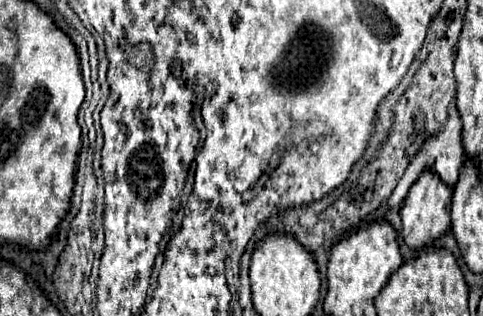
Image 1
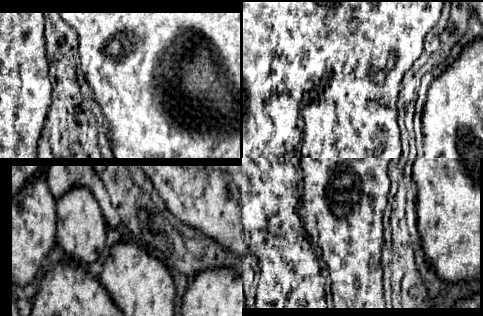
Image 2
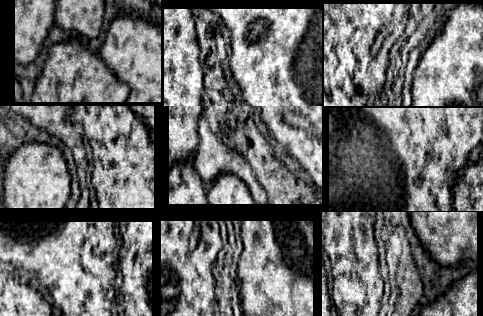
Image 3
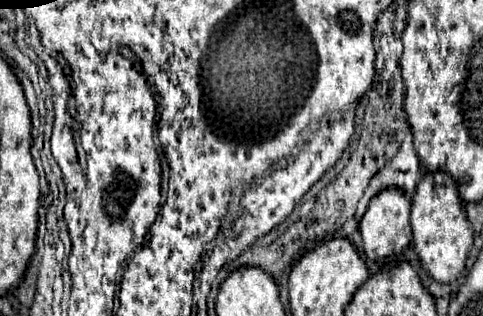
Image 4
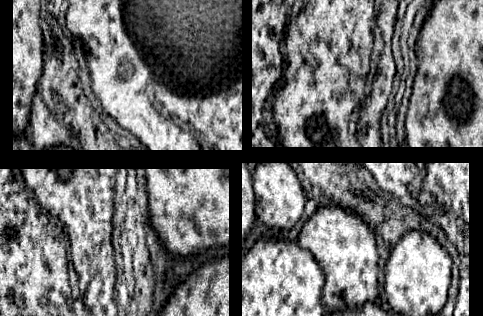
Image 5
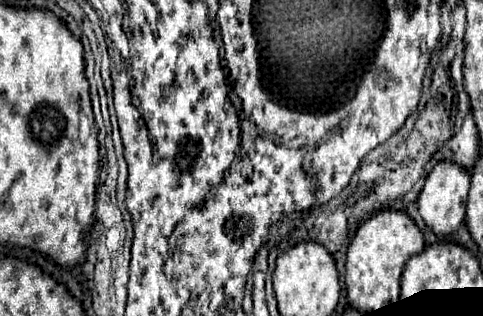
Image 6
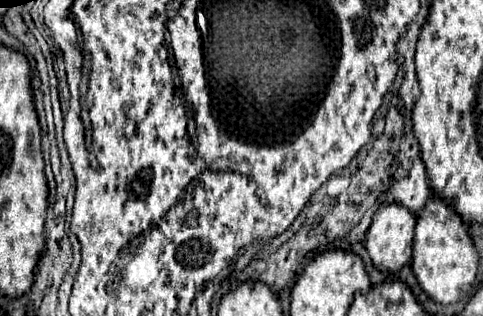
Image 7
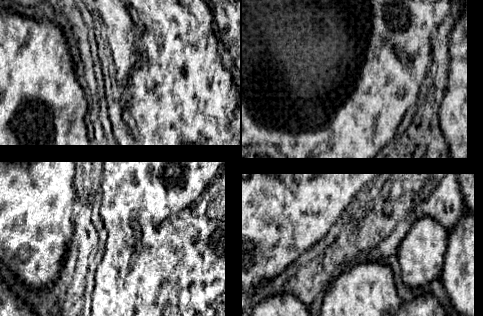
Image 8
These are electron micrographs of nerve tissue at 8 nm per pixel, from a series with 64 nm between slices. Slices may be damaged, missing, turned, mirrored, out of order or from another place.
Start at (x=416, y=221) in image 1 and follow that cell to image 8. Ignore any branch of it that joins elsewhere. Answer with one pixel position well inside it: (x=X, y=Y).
(x=423, y=255)

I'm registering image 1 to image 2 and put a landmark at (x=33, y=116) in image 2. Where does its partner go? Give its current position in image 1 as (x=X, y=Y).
(x=467, y=101)

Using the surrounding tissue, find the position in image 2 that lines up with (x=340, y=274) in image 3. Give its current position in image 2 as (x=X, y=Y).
(x=343, y=288)

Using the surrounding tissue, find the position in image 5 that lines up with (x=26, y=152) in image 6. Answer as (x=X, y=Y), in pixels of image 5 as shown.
(x=478, y=128)

